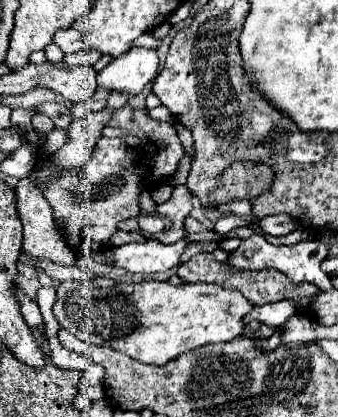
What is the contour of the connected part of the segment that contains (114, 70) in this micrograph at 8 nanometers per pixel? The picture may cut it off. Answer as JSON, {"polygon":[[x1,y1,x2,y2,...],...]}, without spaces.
{"polygon":[[133,47,125,55,113,59,97,77,97,83,105,91,119,91,135,97,141,93,157,75,157,53,155,49]]}

